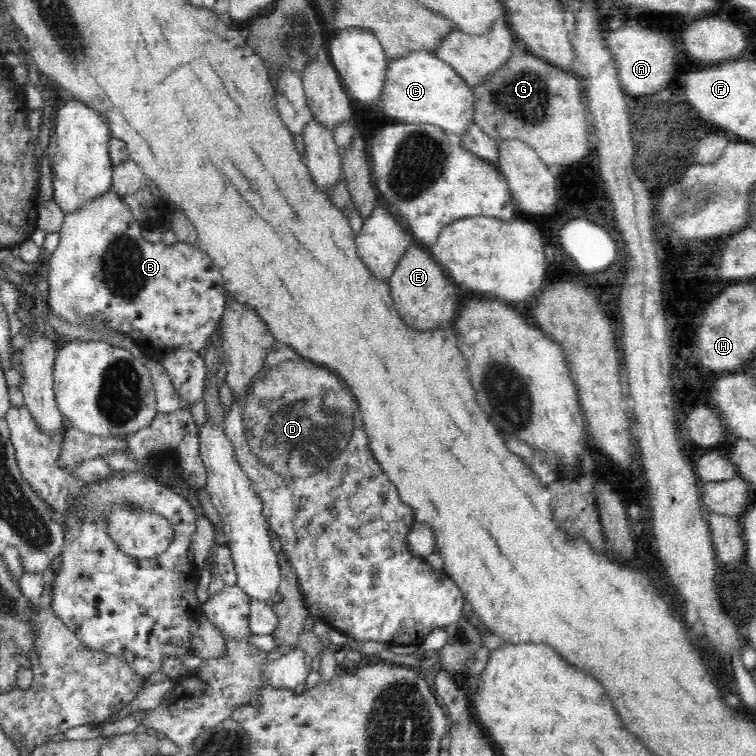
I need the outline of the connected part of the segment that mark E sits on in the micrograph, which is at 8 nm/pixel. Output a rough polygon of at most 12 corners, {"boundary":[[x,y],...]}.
{"boundary":[[415,240],[388,281],[414,328],[448,324],[461,288]]}

